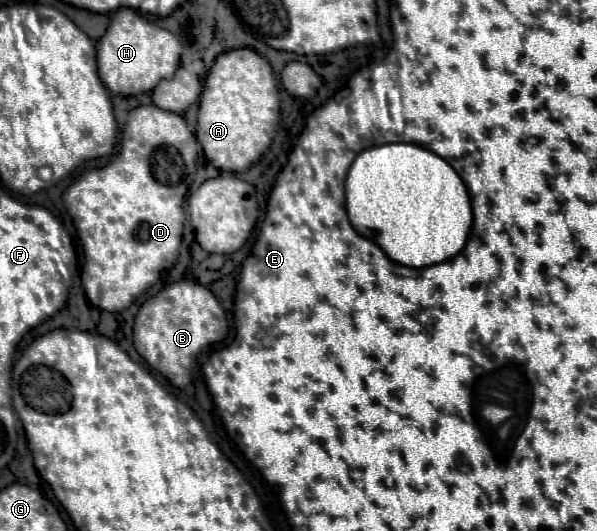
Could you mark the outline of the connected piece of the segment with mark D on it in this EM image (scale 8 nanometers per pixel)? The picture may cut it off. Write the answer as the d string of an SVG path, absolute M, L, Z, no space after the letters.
M155 104L137 106L127 116L121 152L113 158L113 162L85 172L83 178L65 190L63 202L73 218L85 252L81 282L93 306L107 312L121 312L129 308L139 294L159 280L161 270L169 270L175 264L183 234L183 200L195 176L197 152L199 144L187 128L183 116L161 110Z

